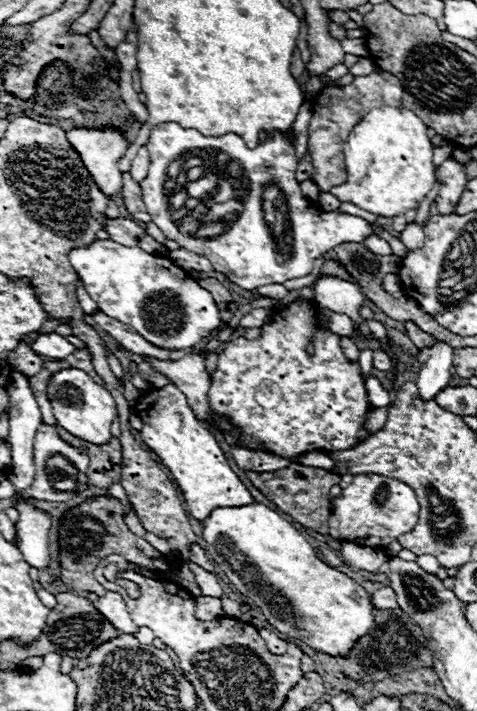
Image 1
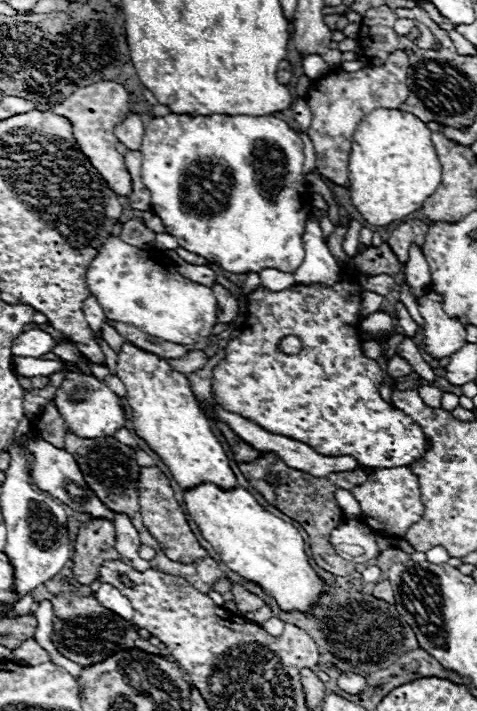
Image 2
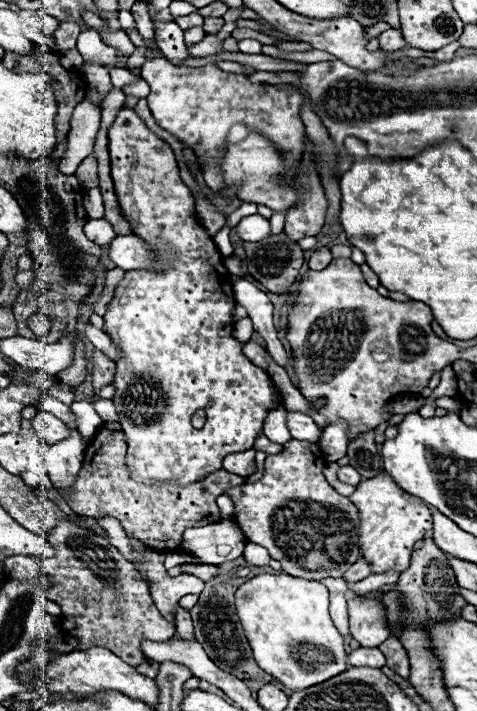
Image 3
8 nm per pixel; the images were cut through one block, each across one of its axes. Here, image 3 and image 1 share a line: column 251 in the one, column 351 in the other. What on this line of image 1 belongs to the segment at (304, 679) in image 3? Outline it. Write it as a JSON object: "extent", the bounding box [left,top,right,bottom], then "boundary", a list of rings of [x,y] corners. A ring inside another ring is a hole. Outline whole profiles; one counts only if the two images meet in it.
{"extent":[202,502,374,654],"boundary":[[[252,502],[246,506],[228,506],[214,508],[214,512],[204,520],[202,536],[206,540],[206,550],[212,560],[224,570],[228,580],[236,586],[236,590],[256,602],[266,616],[266,620],[278,630],[292,638],[300,638],[308,646],[328,652],[328,654],[348,654],[352,644],[368,634],[374,624],[372,616],[372,600],[370,594],[356,584],[346,574],[332,570],[326,562],[322,562],[308,540],[278,512],[270,510],[260,502]]]}

